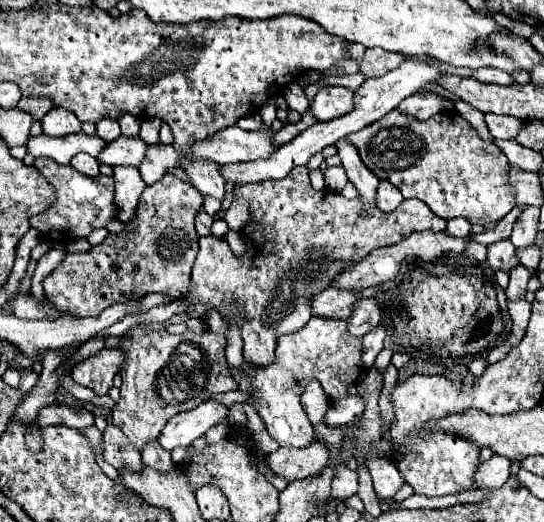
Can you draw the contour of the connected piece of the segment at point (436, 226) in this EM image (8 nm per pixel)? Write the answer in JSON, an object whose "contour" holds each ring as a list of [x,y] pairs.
{"contour":[[[294,167],[294,171],[290,171],[284,179],[268,179],[266,183],[246,183],[246,187],[234,187],[234,195],[250,203],[250,219],[240,231],[246,251],[242,255],[234,255],[224,239],[200,237],[200,249],[192,267],[192,289],[180,297],[180,301],[188,305],[190,317],[198,315],[198,319],[204,319],[208,311],[216,309],[228,323],[238,325],[244,341],[244,357],[258,365],[274,361],[276,339],[302,329],[302,325],[312,317],[310,299],[314,299],[316,293],[322,293],[346,267],[350,267],[350,263],[358,263],[358,259],[364,259],[376,247],[396,245],[414,231],[444,231],[446,227],[446,221],[436,217],[420,199],[404,199],[398,209],[384,213],[378,207],[362,211],[358,197],[344,199],[330,189],[314,191],[306,167]]]}

